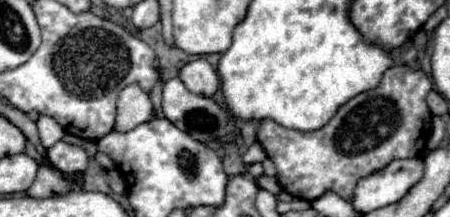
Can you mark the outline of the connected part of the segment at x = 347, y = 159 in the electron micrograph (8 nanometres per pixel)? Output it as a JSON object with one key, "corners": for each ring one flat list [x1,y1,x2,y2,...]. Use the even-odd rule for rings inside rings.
{"corners":[[395,65,385,71,377,89,365,91,341,105,321,129,297,131,263,119,257,141,263,145,267,157,273,159,283,191,305,201,313,201,325,191,335,191,349,201,349,193,353,193,353,185,361,177,387,167,395,159,421,155,431,135,431,111,425,103,431,89,433,85,425,73]]}

